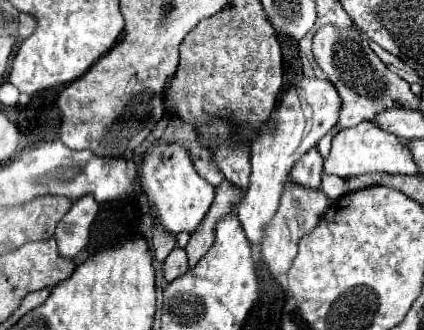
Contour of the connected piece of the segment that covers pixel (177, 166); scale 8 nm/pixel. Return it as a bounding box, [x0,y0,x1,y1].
[140,143,214,235]

